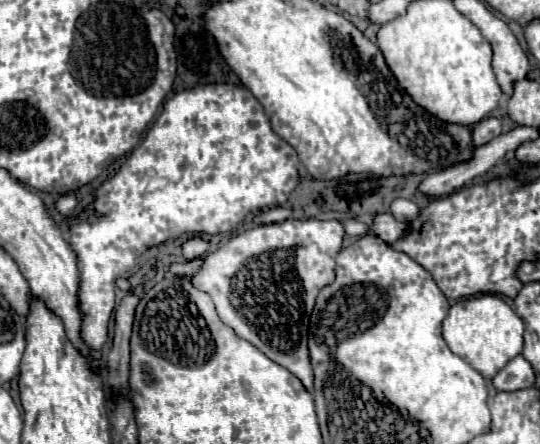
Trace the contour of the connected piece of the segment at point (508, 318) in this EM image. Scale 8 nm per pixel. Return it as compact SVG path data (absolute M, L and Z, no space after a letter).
M481 294L459 300L451 306L447 318L443 320L443 338L449 350L471 364L487 380L493 378L511 358L521 354L523 330L523 320L507 302L495 294Z

